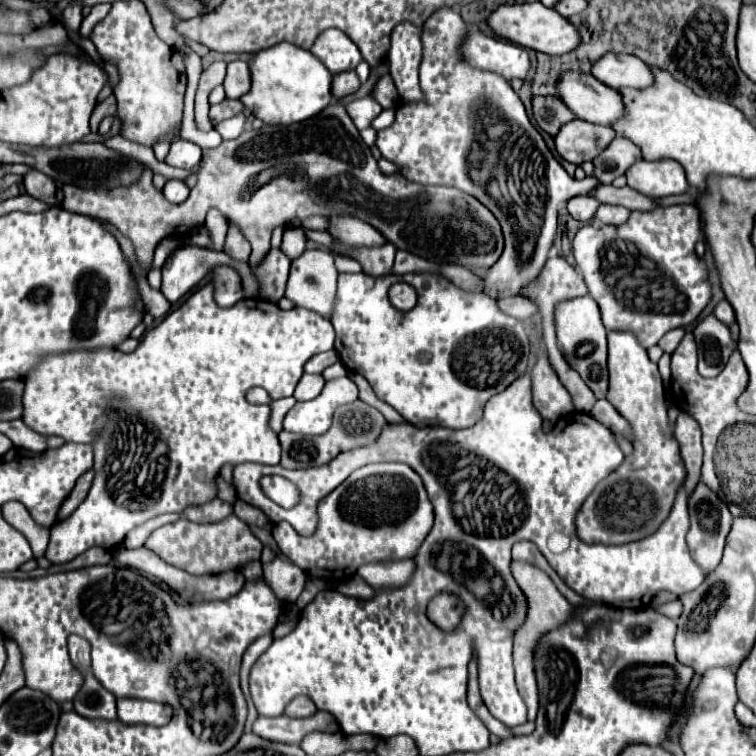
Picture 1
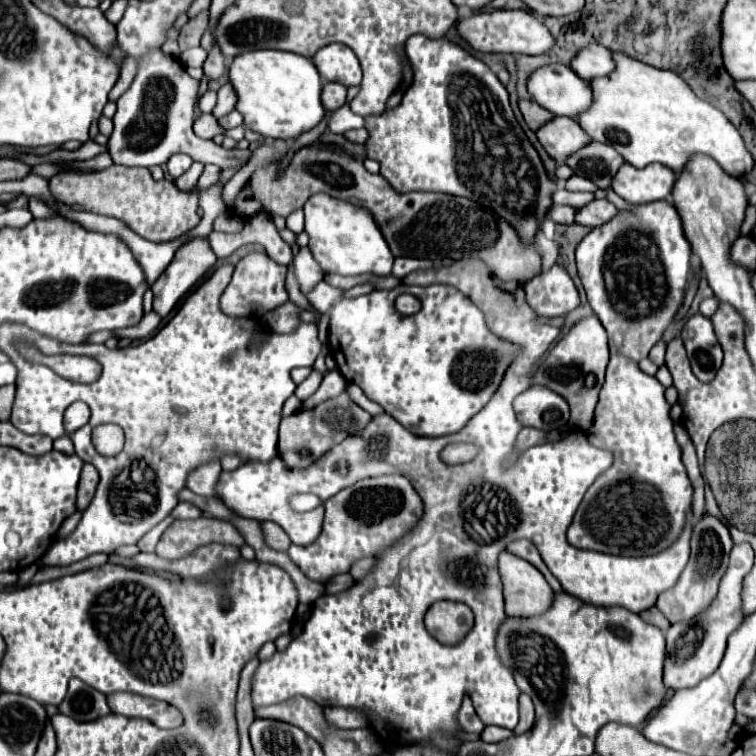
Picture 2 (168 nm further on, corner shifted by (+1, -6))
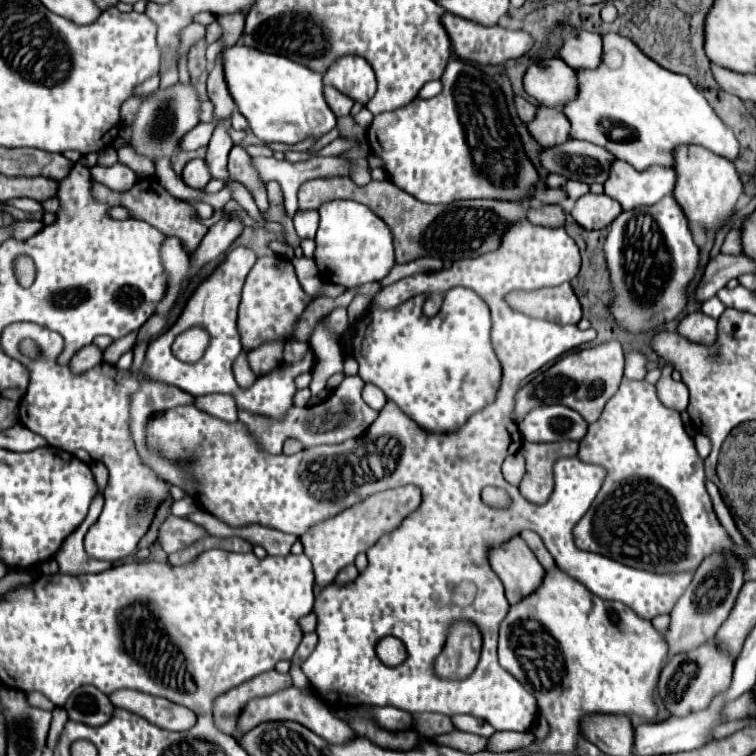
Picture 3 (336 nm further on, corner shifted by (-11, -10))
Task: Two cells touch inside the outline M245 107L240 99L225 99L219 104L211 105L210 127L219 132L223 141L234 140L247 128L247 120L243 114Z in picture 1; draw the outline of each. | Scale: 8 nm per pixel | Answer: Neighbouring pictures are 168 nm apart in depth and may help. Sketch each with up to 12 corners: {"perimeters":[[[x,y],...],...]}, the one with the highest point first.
{"perimeters":[[[225,99],[211,105],[211,125],[243,113],[240,99]],[[243,113],[211,125],[223,141],[234,140],[247,128]]]}

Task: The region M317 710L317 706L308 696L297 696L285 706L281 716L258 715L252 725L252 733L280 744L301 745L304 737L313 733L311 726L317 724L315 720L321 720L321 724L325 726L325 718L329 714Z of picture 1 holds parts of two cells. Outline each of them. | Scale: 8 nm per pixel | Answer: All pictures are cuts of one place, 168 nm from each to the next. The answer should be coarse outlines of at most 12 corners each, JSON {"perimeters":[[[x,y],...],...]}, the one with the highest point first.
{"perimeters":[[[300,695],[285,706],[283,715],[290,718],[314,716],[313,700]],[[327,712],[307,718],[258,715],[252,733],[280,744],[301,745]]]}

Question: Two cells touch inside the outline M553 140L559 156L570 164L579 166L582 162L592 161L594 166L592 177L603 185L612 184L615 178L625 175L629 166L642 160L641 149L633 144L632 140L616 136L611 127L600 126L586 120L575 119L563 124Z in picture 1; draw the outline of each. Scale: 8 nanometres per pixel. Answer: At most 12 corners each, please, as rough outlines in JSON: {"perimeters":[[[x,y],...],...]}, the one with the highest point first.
{"perimeters":[[[575,119],[553,137],[570,164],[591,162],[608,148],[611,127]],[[616,136],[593,159],[592,177],[612,184],[642,160],[632,140]]]}

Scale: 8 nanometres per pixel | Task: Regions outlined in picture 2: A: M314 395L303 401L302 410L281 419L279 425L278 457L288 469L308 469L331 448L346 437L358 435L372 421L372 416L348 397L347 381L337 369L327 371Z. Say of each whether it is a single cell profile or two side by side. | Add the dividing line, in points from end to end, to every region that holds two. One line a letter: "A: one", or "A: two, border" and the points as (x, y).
A: two, border (345, 390), (338, 396), (331, 397), (316, 407), (302, 410)

